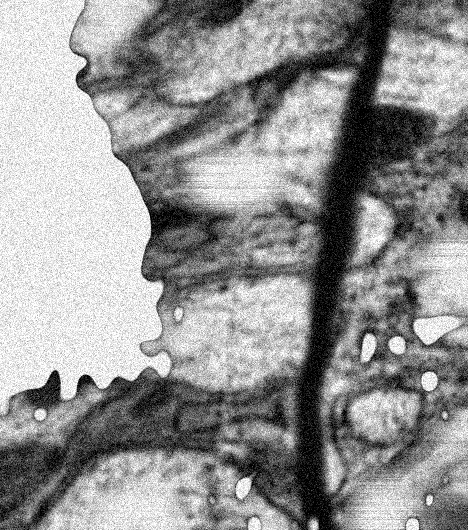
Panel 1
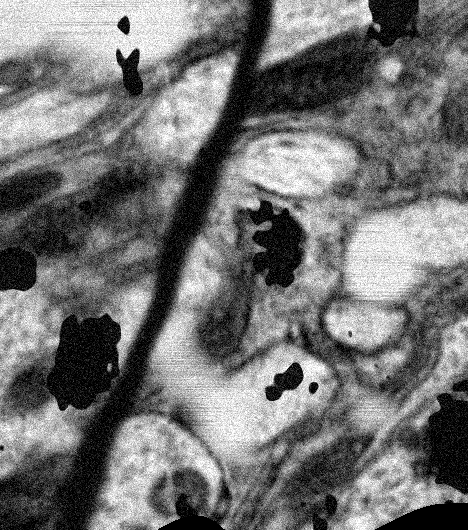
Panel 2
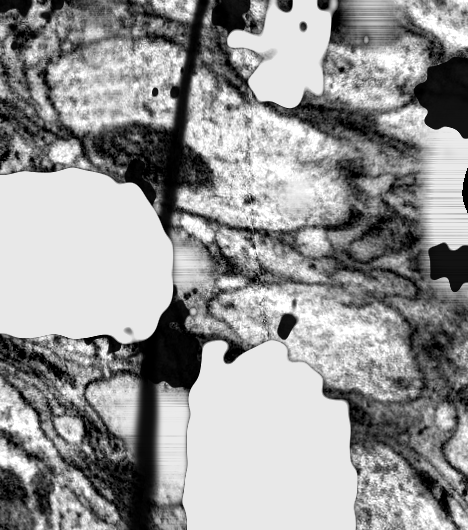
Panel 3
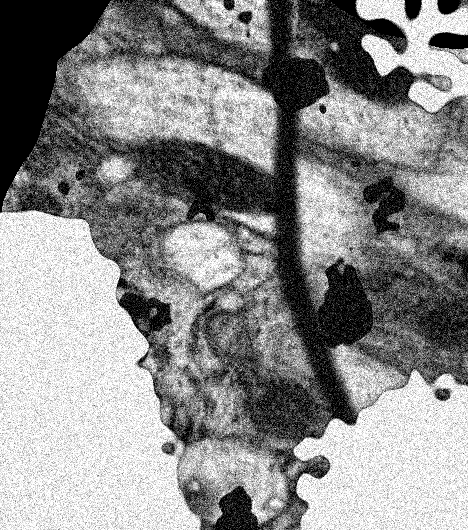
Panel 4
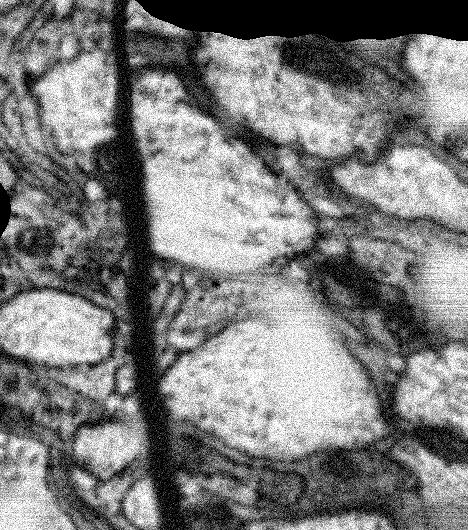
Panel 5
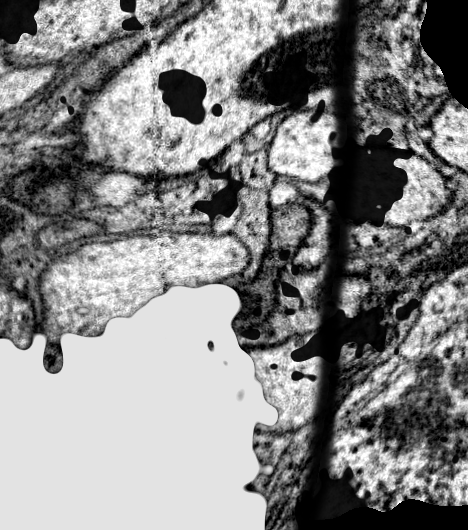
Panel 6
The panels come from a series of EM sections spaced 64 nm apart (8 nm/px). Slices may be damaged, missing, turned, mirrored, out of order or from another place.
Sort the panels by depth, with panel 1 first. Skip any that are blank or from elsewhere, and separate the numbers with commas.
1, 5, 2, 6, 4, 3

